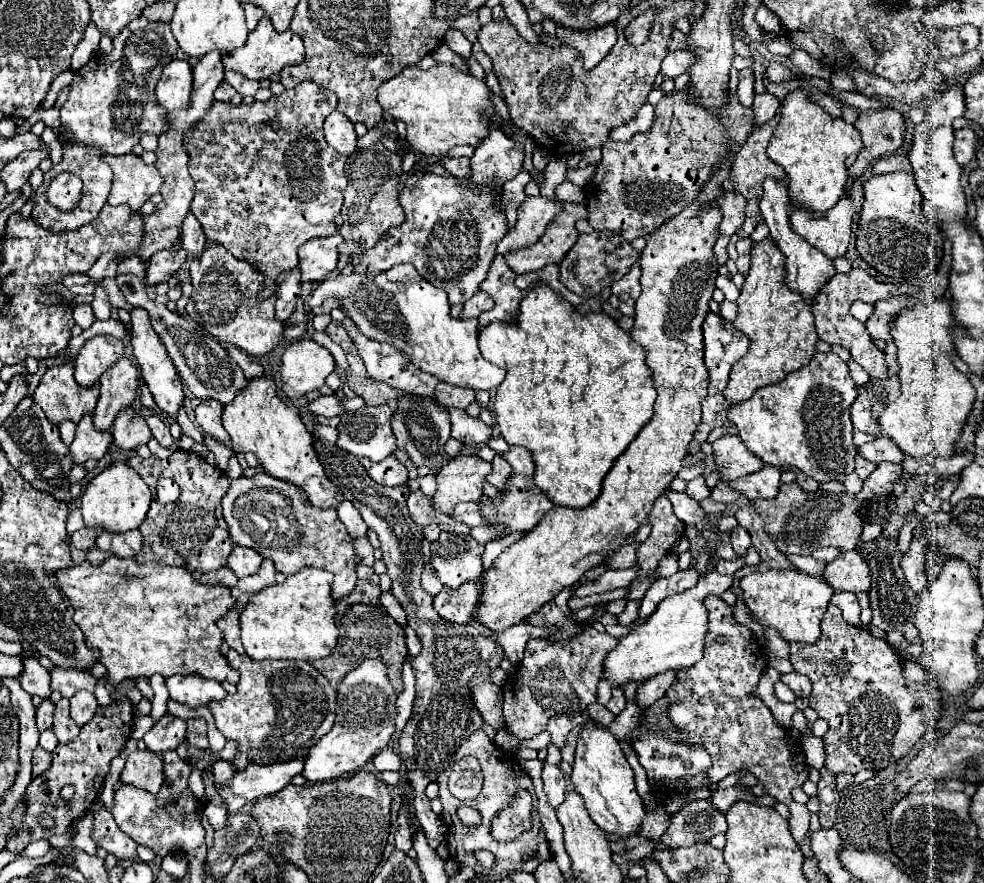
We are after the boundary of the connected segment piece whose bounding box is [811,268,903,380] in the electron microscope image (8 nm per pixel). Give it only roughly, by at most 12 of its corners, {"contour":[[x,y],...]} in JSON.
{"contour":[[861,268],[835,274],[811,310],[821,340],[847,348],[877,380],[883,352],[849,314],[855,300],[879,302],[903,288]]}

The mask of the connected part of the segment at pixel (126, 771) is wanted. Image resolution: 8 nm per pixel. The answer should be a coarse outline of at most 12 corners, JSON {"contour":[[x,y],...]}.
{"contour":[[129,754],[121,782],[155,796],[163,786],[163,756]]}

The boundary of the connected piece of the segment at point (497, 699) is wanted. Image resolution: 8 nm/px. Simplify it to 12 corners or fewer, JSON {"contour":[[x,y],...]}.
{"contour":[[469,686],[475,708],[495,730],[503,728],[501,688]]}

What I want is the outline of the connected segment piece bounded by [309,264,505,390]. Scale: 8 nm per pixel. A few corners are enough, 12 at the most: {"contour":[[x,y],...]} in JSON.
{"contour":[[411,264],[375,278],[335,270],[309,306],[341,298],[365,336],[443,382],[495,390],[479,320]]}

